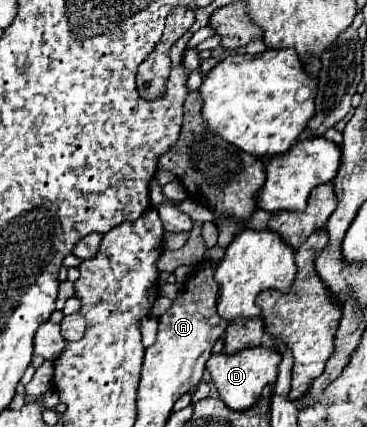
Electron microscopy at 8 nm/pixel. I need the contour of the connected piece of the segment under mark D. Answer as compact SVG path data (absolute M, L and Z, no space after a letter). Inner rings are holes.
M258 346L254 350L246 350L234 356L228 354L214 354L208 358L206 368L212 374L212 380L220 392L220 400L230 408L230 410L246 410L250 406L254 406L260 400L260 394L264 390L264 386L274 386L278 380L278 366L280 366L282 354L274 348L264 348Z

